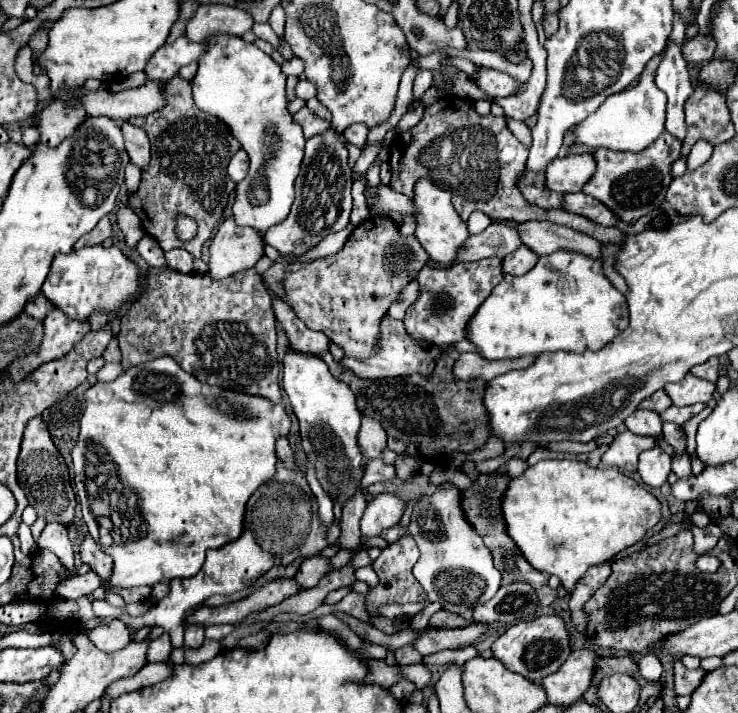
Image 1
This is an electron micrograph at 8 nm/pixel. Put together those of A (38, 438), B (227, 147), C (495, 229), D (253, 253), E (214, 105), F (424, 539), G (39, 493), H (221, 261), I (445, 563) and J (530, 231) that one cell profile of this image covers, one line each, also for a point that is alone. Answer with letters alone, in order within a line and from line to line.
A G
B
C
D H
E
F I
J

